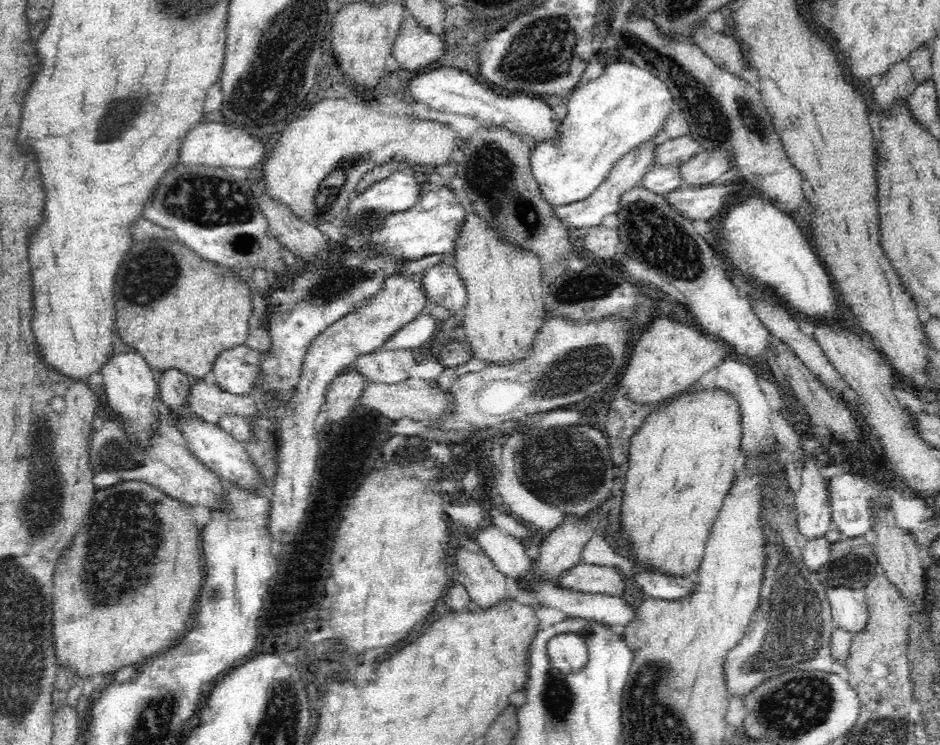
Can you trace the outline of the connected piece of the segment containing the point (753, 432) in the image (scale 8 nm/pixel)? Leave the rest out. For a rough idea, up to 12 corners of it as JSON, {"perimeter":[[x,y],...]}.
{"perimeter":[[725,357],[695,387],[730,387],[745,450],[770,430],[770,405],[749,362]]}

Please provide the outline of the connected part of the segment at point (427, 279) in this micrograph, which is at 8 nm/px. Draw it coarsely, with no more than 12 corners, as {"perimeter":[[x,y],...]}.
{"perimeter":[[450,260],[426,268],[428,300],[462,312],[465,284]]}

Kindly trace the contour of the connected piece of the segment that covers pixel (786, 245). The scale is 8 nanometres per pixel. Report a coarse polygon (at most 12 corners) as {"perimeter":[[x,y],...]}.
{"perimeter":[[748,196],[722,246],[790,310],[838,313],[832,281],[802,231]]}

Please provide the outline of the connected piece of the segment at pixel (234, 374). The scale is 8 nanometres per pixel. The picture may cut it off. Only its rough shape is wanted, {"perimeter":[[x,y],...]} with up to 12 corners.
{"perimeter":[[222,347],[212,380],[230,393],[251,393],[259,350]]}

